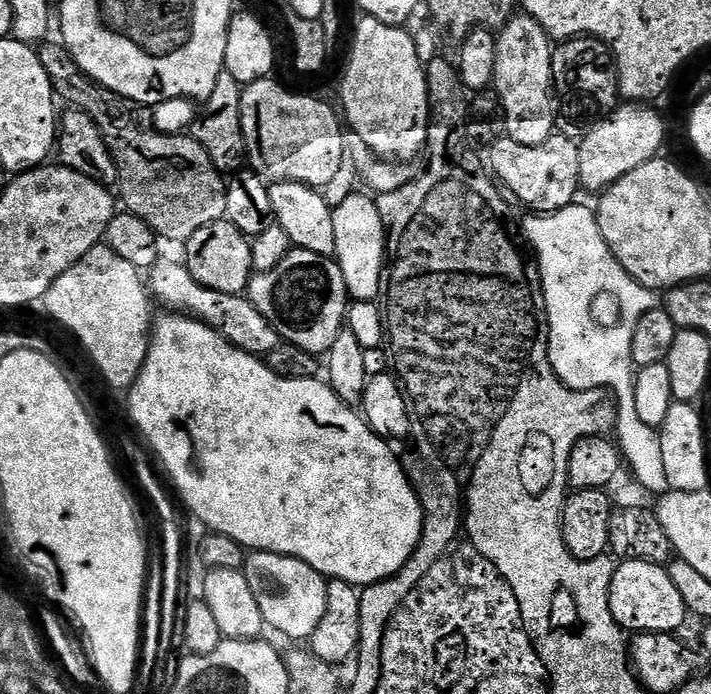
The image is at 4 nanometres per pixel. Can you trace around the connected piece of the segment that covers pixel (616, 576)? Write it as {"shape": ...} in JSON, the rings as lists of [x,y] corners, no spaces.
{"shape":[[[622,560],[615,565],[616,573],[611,573],[606,587],[610,594],[610,614],[614,622],[623,628],[625,633],[641,632],[679,633],[684,620],[689,619],[686,602],[678,594],[678,586],[670,578],[667,567],[654,562],[641,560]]]}

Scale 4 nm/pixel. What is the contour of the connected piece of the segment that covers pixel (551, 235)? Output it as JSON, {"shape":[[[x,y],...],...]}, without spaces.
{"shape":[[[573,202],[567,204],[562,210],[557,212],[546,212],[543,214],[528,214],[524,220],[524,228],[522,227],[522,236],[530,245],[531,251],[536,257],[537,264],[540,265],[540,281],[544,287],[544,309],[548,315],[548,357],[552,363],[553,370],[558,374],[558,378],[575,392],[595,392],[597,390],[607,390],[612,393],[616,401],[616,431],[614,433],[615,443],[618,445],[623,463],[632,471],[632,476],[645,488],[648,492],[653,492],[653,497],[659,498],[669,491],[668,479],[666,478],[666,465],[662,459],[662,438],[657,429],[646,426],[646,422],[642,422],[641,416],[638,415],[638,402],[636,401],[636,372],[632,363],[632,351],[630,350],[630,342],[634,342],[634,326],[638,326],[638,318],[642,318],[642,314],[646,314],[651,308],[657,307],[658,296],[653,289],[640,284],[631,276],[627,270],[618,262],[618,258],[614,258],[614,254],[610,250],[610,246],[606,246],[606,238],[602,238],[602,230],[596,221],[595,211],[591,207],[580,204],[581,202]]]}

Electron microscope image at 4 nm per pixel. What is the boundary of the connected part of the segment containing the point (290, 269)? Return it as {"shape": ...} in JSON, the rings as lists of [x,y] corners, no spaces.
{"shape":[[[293,248],[286,258],[282,258],[282,262],[278,262],[278,266],[274,266],[274,270],[255,273],[248,284],[246,295],[258,310],[258,314],[262,314],[262,318],[266,318],[270,326],[274,326],[281,341],[317,354],[327,354],[330,346],[334,346],[334,338],[338,338],[341,328],[345,327],[350,303],[342,270],[335,259],[319,256],[301,248]]]}

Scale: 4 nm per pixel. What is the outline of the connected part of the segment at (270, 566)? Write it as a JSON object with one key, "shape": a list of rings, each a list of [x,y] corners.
{"shape":[[[254,552],[247,553],[244,567],[242,569],[246,582],[250,582],[250,591],[254,594],[254,599],[262,609],[262,618],[269,629],[281,632],[284,636],[296,640],[292,642],[307,641],[318,630],[318,622],[322,622],[322,614],[326,614],[326,590],[328,580],[315,572],[306,562],[298,558],[290,558],[282,554],[273,552]]]}

